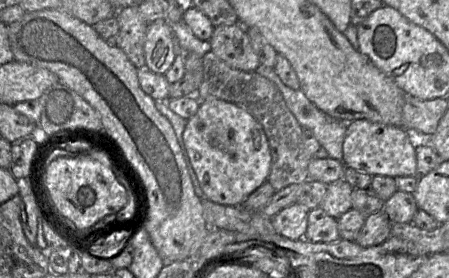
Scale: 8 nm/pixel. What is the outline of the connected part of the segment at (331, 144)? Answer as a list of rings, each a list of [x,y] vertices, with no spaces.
[[[260,64],[255,71],[276,85],[301,127],[312,131],[321,145],[313,157],[317,159],[330,157],[341,161],[347,122],[335,119],[318,109],[301,89],[295,90],[286,86],[274,68]]]

